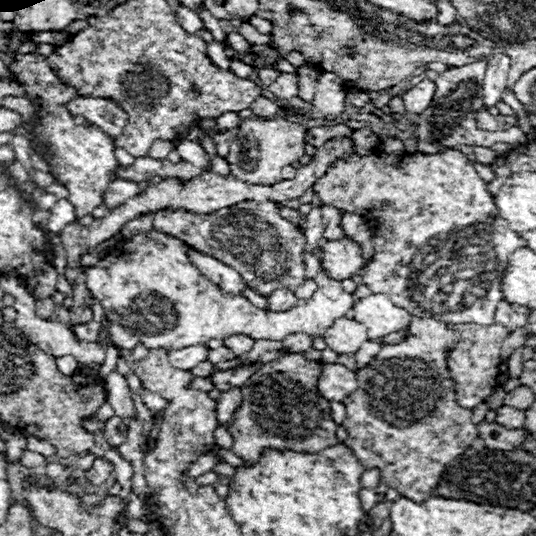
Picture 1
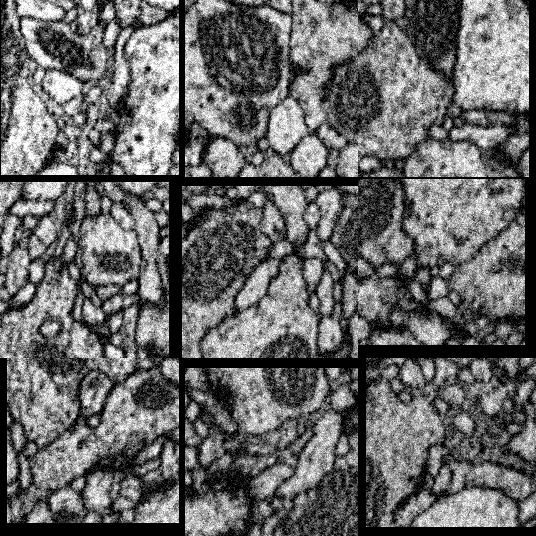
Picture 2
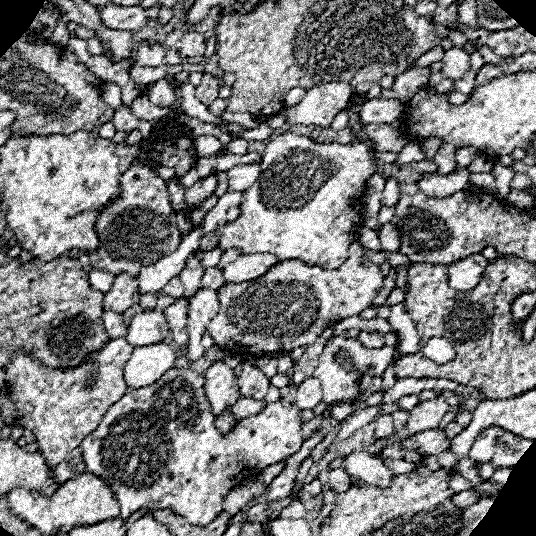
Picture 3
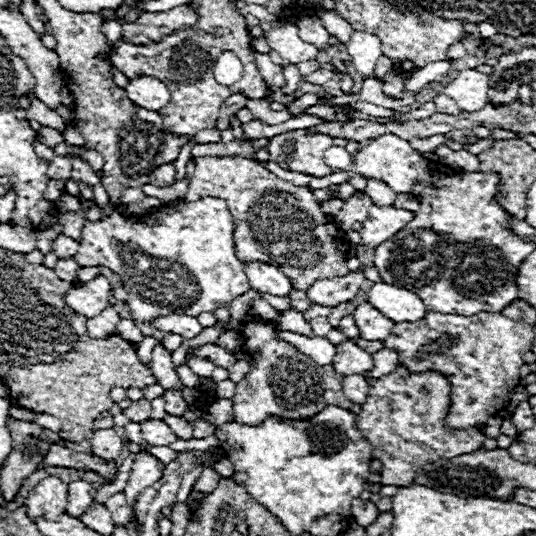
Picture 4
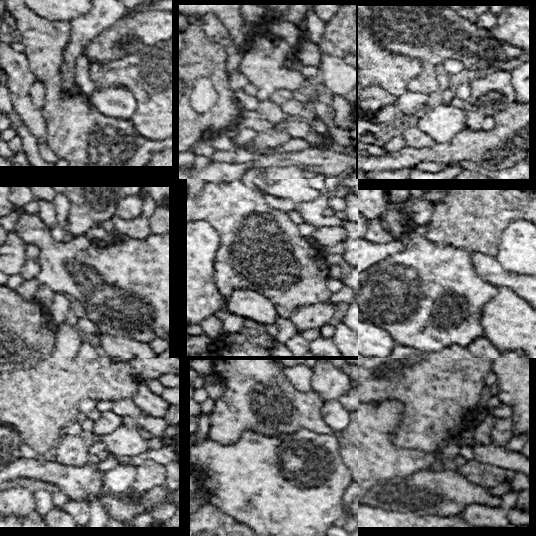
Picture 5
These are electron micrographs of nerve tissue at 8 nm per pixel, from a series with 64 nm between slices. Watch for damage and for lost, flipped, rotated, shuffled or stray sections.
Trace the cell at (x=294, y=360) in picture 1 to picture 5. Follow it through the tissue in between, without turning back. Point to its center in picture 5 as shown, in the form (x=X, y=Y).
(x=257, y=397)

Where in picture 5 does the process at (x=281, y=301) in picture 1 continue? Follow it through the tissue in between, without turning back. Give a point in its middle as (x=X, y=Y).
(x=316, y=316)

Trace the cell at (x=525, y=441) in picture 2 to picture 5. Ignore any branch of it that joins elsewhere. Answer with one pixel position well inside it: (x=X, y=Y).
(x=21, y=502)

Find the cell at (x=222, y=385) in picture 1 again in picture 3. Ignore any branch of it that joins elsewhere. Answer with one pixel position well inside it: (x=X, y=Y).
(x=202, y=188)

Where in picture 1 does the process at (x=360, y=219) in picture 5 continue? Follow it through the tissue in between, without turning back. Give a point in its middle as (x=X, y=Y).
(x=358, y=228)

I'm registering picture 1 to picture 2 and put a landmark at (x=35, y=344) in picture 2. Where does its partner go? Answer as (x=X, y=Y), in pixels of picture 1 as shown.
(x=170, y=74)

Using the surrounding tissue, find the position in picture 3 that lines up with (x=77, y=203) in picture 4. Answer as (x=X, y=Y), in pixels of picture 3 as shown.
(x=410, y=151)

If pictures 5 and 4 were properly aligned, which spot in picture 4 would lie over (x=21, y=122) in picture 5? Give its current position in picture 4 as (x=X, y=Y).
(x=53, y=117)

